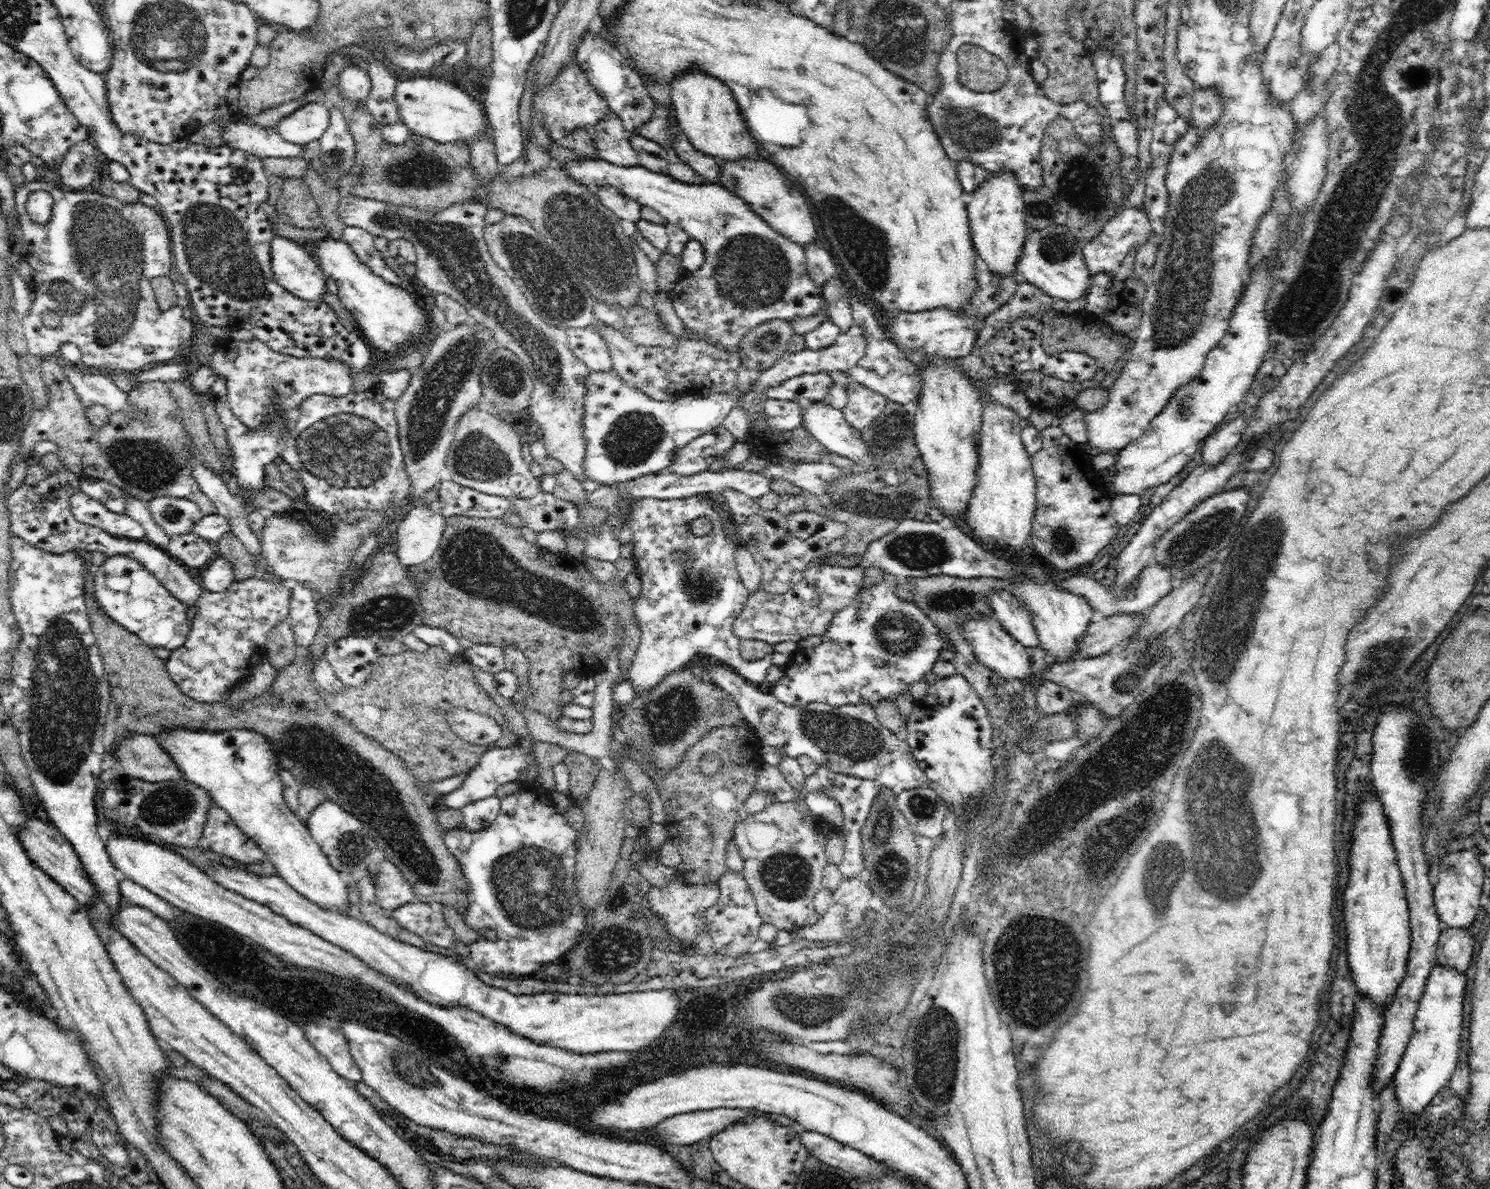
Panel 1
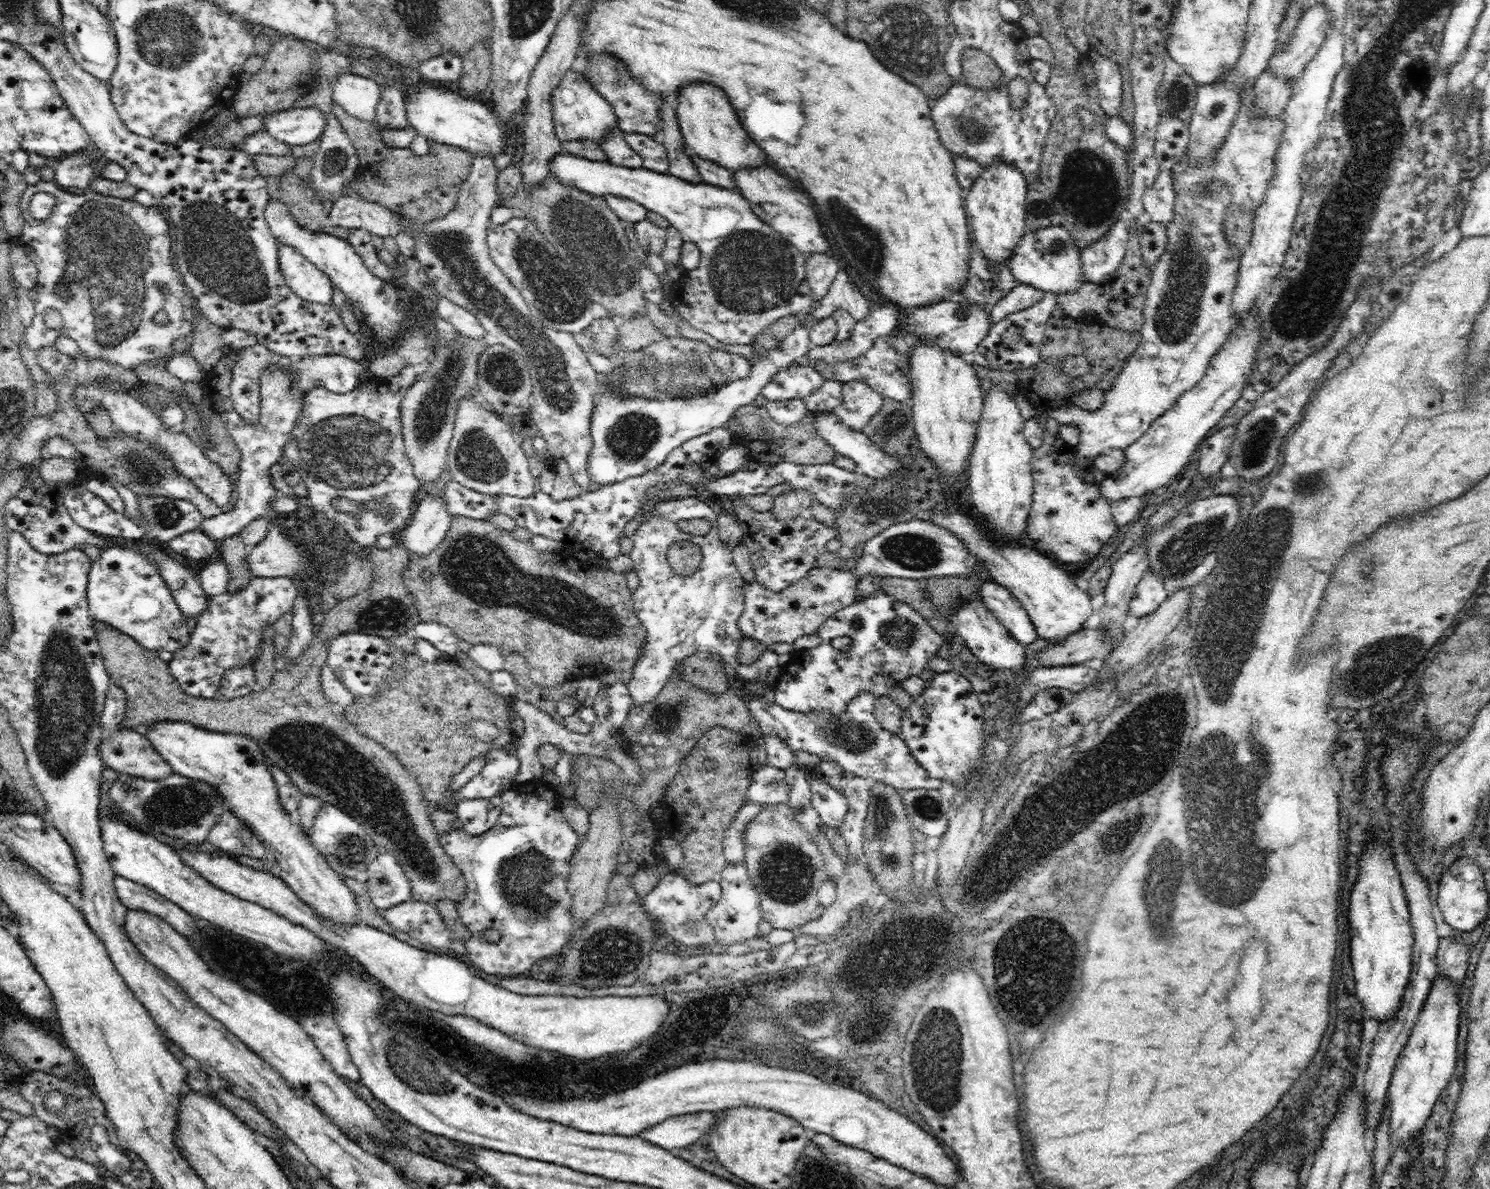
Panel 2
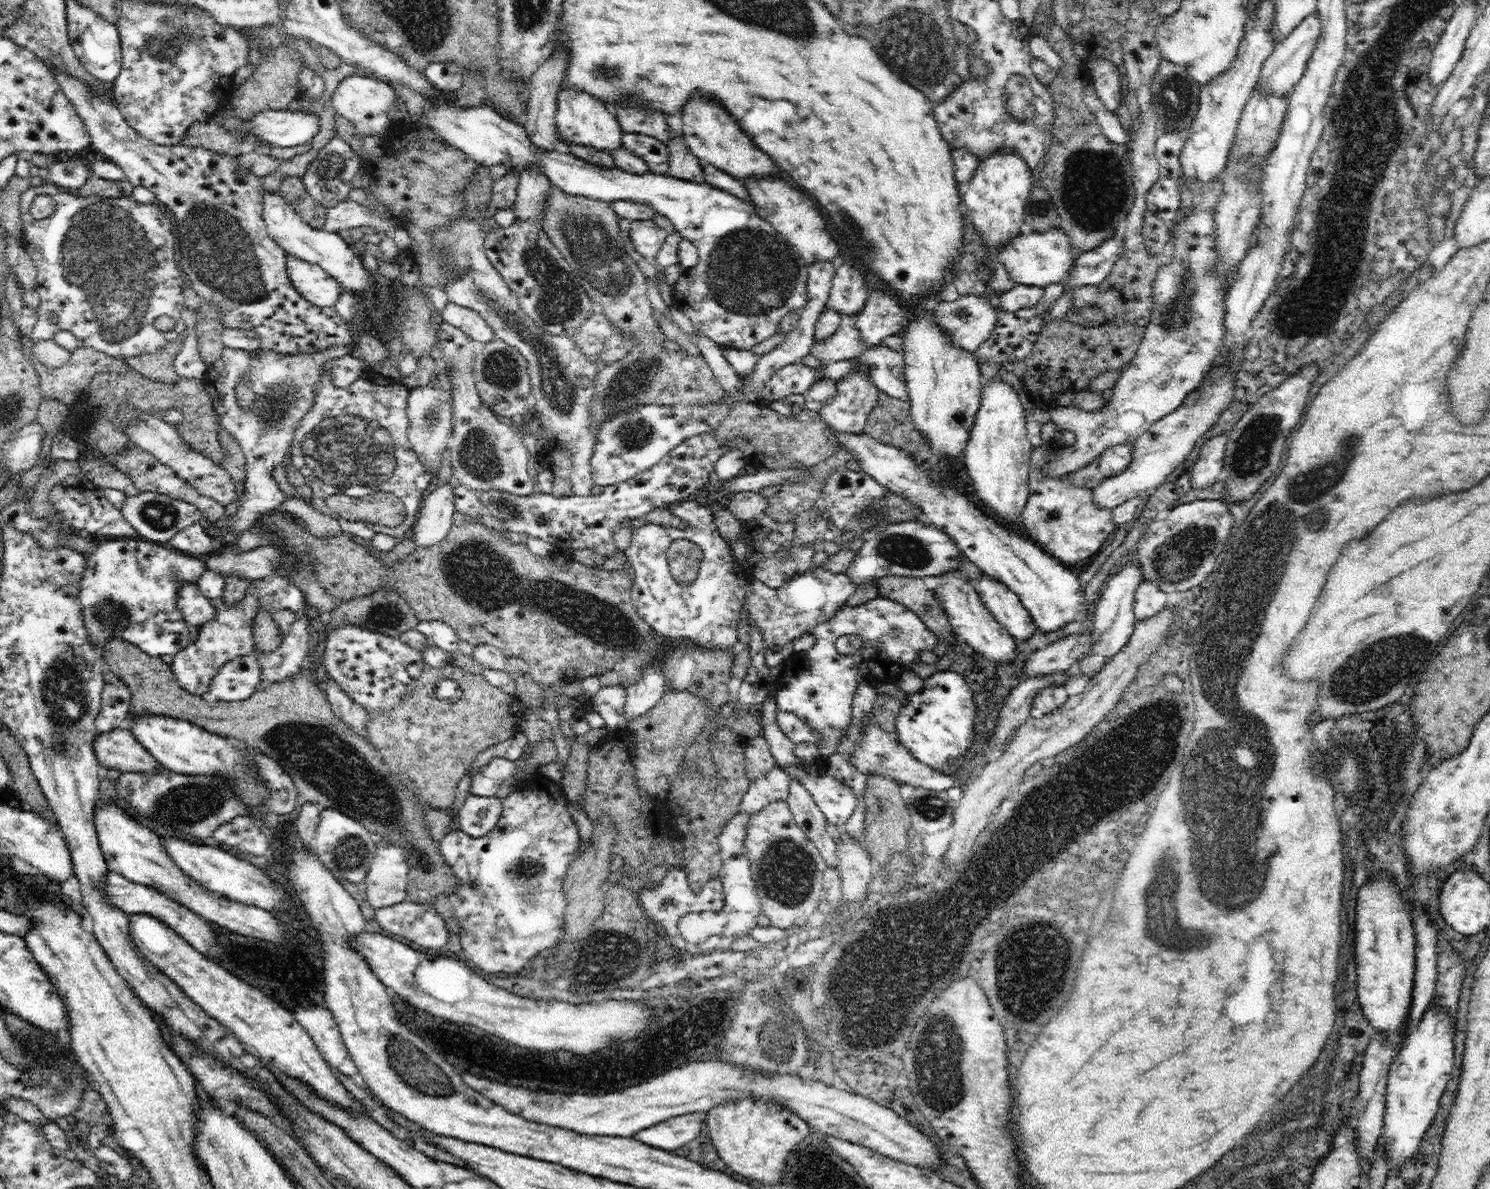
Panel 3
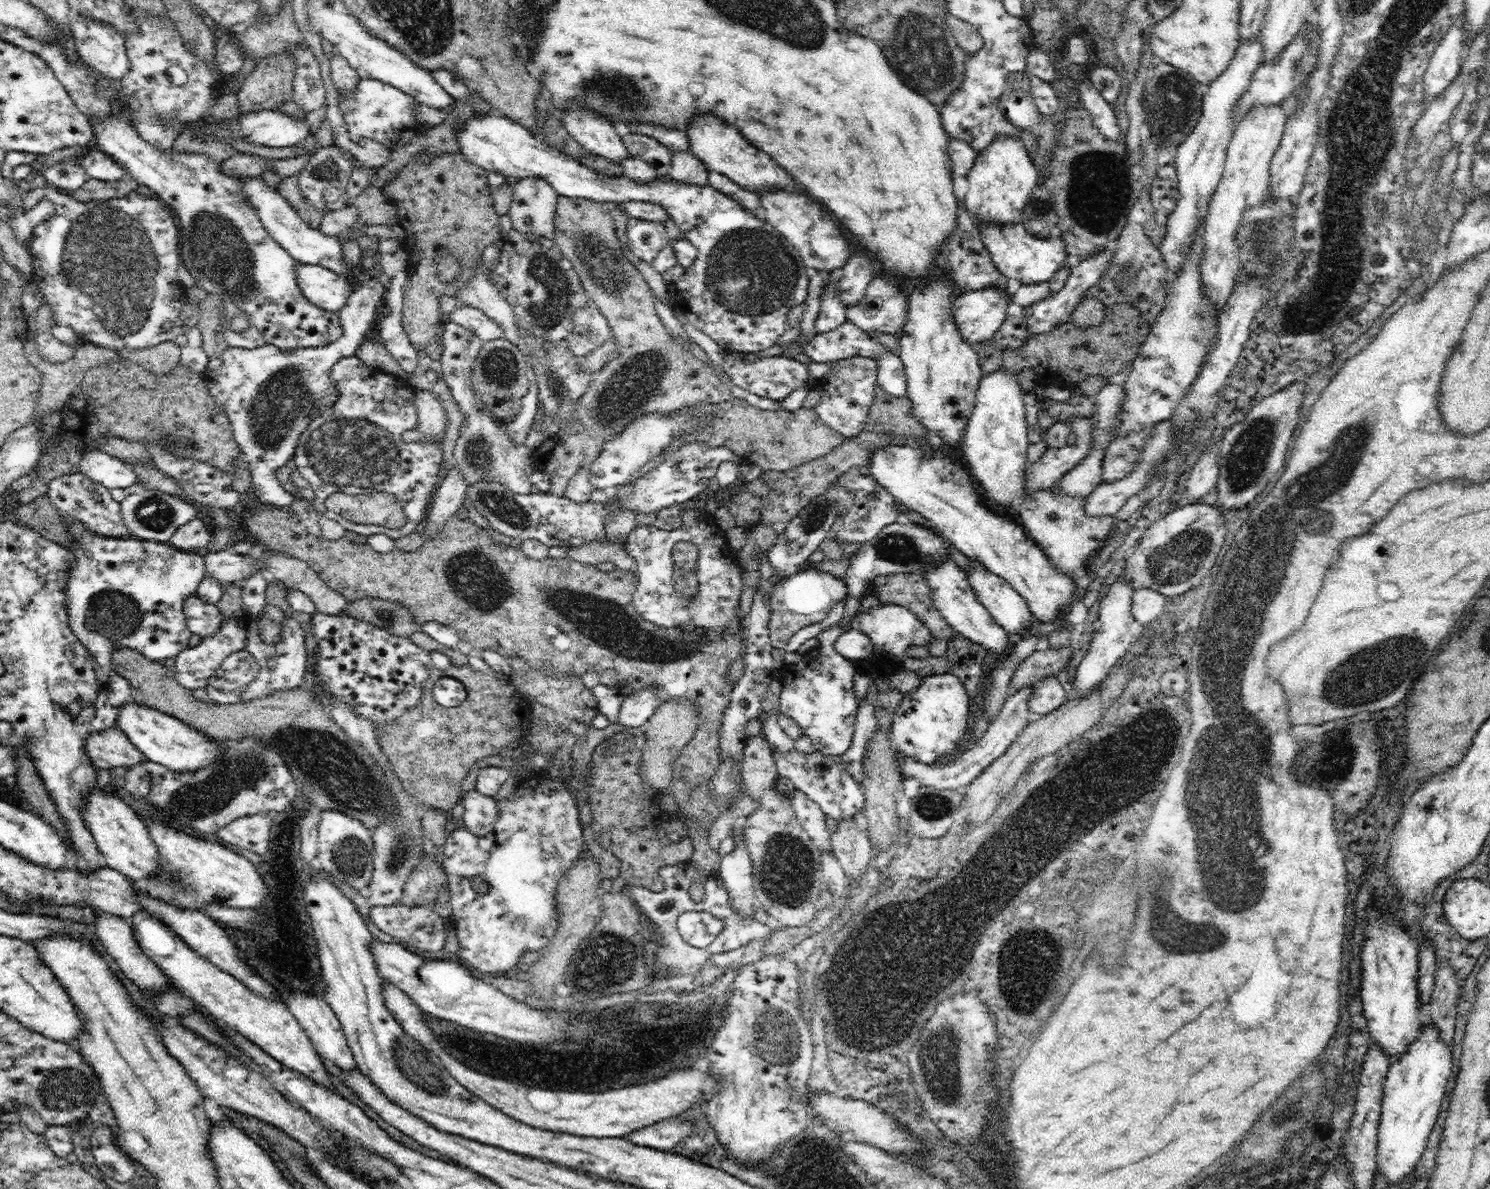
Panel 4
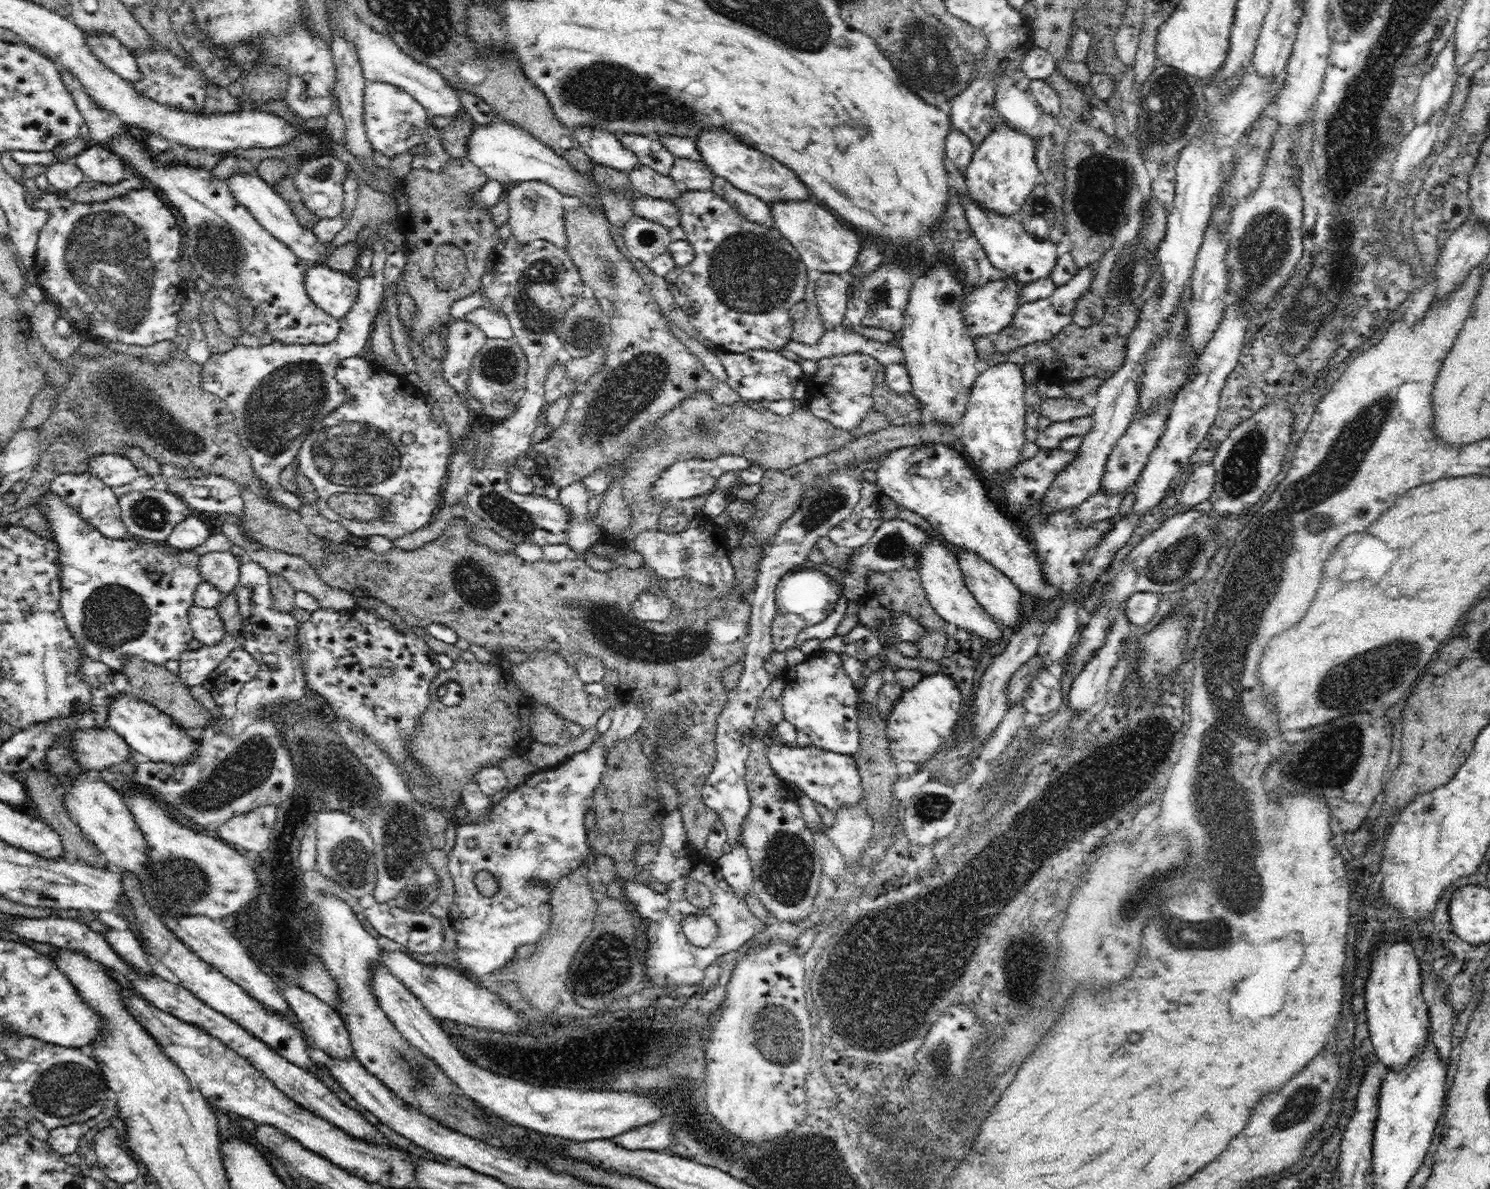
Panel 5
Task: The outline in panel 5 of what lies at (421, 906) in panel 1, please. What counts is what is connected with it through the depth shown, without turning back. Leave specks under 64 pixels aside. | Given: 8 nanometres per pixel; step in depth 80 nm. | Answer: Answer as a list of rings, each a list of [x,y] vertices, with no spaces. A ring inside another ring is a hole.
[[[390,899],[385,903],[375,903],[370,908],[363,910],[368,922],[381,933],[401,944],[402,948],[409,953],[417,952],[420,954],[432,954],[441,950],[444,944],[445,928],[439,918],[432,916],[429,911],[427,912],[408,912],[400,908],[394,900]]]

